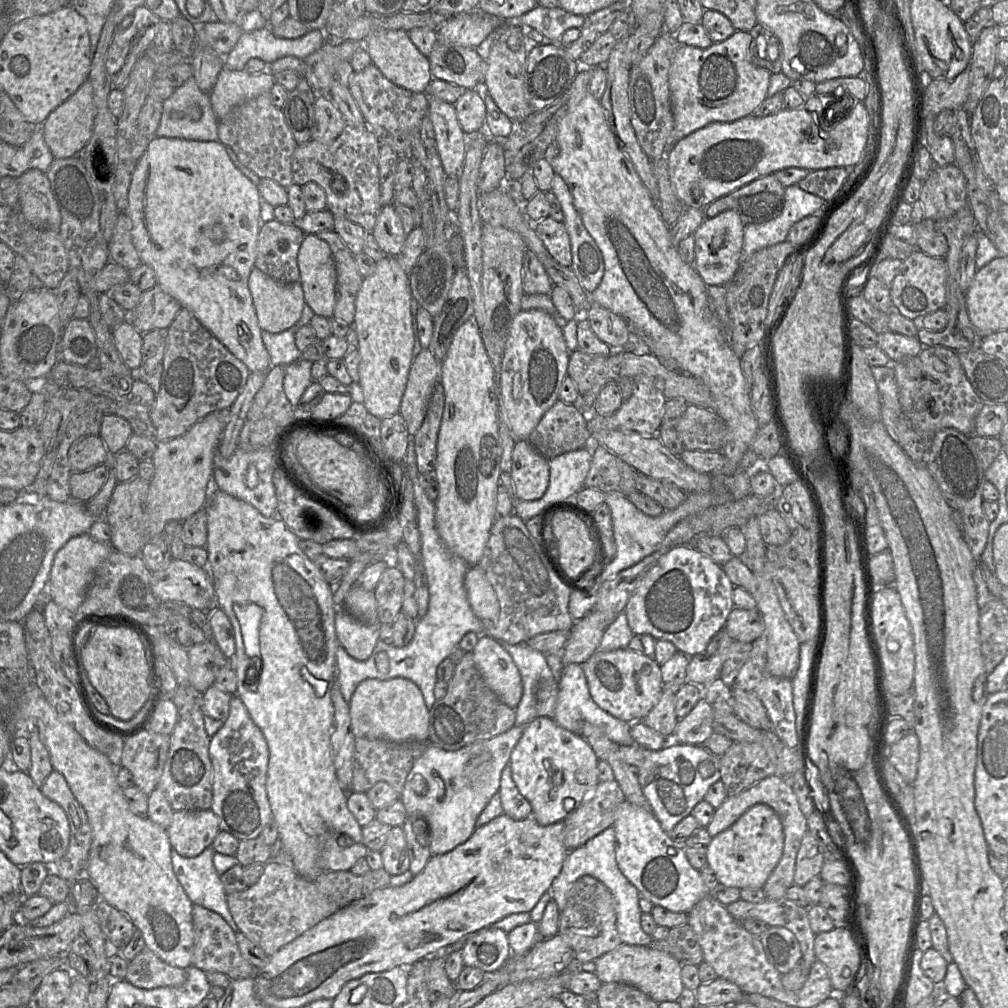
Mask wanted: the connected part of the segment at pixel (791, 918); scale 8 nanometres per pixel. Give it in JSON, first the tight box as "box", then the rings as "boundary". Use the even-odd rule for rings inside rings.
{"box":[726,898,815,967],"boundary":[[[783,898],[779,900],[765,899],[761,903],[739,899],[726,906],[726,909],[734,919],[740,922],[746,919],[759,919],[768,926],[787,928],[795,935],[800,945],[804,963],[809,967],[815,963],[815,934],[810,927],[807,908]]]}

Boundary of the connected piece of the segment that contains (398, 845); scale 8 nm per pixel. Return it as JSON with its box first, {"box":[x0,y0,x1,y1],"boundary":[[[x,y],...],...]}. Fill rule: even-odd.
{"box":[380,826,409,876],"boundary":[[[400,826],[392,827],[384,847],[380,851],[383,869],[391,876],[409,870],[409,855],[405,833]]]}

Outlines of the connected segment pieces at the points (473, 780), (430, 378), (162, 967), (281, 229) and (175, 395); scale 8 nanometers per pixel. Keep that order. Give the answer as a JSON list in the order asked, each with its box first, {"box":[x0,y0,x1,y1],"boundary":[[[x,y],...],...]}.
[{"box":[400,725,526,855],"boundary":[[[526,725],[514,726],[508,731],[487,740],[475,741],[459,750],[447,751],[430,744],[424,754],[415,762],[407,776],[400,801],[408,815],[425,818],[430,830],[432,855],[445,854],[467,841],[475,829],[478,816],[494,794],[499,792],[503,769],[510,765],[513,749],[521,739]]]},{"box":[399,348,440,436],"boundary":[[[428,348],[422,349],[411,363],[399,412],[410,436],[414,436],[422,425],[439,376],[440,364]]]},{"box":[124,947,186,989],"boundary":[[[145,947],[129,962],[124,979],[138,988],[154,989],[182,986],[186,978],[185,969],[165,963]]]},{"box":[254,219,305,284],"boundary":[[[276,219],[261,225],[254,267],[282,284],[300,281],[297,256],[305,232]]]},{"box":[149,308,250,443],"boundary":[[[186,308],[179,311],[172,324],[164,331],[164,343],[161,387],[149,408],[157,443],[185,434],[196,422],[210,413],[228,410],[250,374],[247,366]]]}]

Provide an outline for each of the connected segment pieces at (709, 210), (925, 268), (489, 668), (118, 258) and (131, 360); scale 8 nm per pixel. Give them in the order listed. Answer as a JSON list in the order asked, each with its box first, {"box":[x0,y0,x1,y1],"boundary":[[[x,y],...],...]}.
[{"box":[704,174,785,224],"boundary":[[[774,174],[759,177],[710,203],[704,209],[705,217],[734,210],[744,224],[767,222],[780,215],[785,188]]]},{"box":[890,249,948,321],"boundary":[[[915,249],[902,261],[900,270],[890,285],[893,308],[901,315],[919,321],[924,316],[945,309],[947,303],[948,271],[944,258],[933,258]]]},{"box":[473,634,523,709],"boundary":[[[480,634],[473,659],[488,687],[512,709],[519,705],[523,684],[521,675],[505,645],[487,634]]]},{"box":[109,212,142,271],"boundary":[[[120,212],[118,215],[113,237],[109,242],[109,256],[110,260],[128,271],[142,263],[132,240],[132,221],[125,212]]]},{"box":[112,320,145,370],"boundary":[[[127,320],[112,329],[115,346],[130,370],[137,369],[145,360],[142,355],[142,335]]]}]

